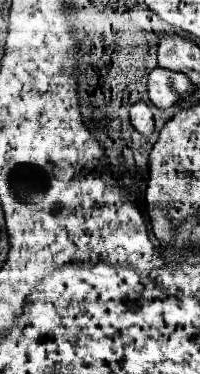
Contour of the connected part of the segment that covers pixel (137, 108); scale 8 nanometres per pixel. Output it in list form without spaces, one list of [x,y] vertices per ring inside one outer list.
[[[136,102],[130,108],[130,120],[132,126],[142,134],[142,136],[150,136],[154,132],[154,120],[152,120],[152,112],[144,102]]]

